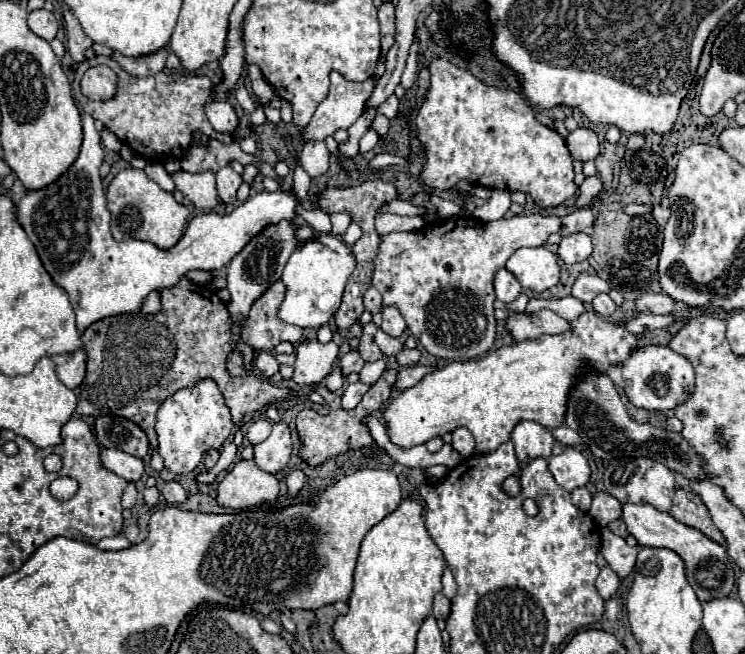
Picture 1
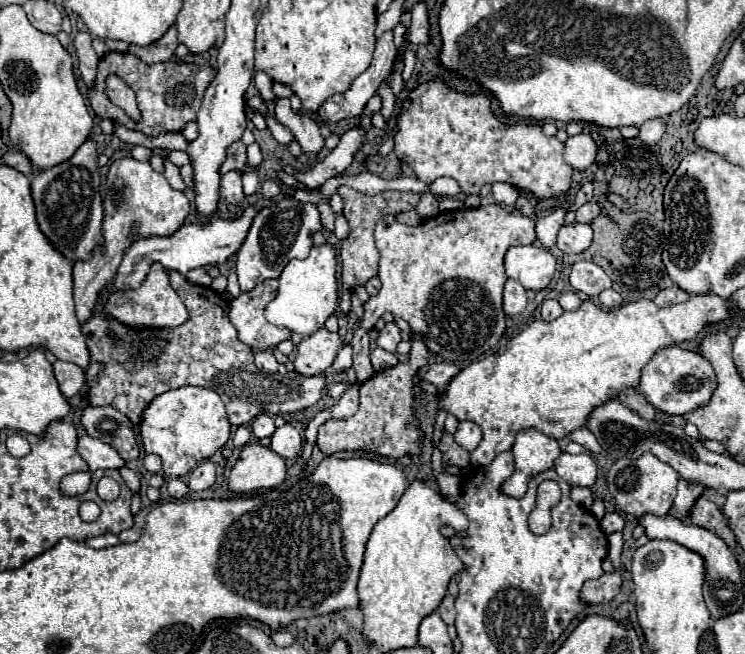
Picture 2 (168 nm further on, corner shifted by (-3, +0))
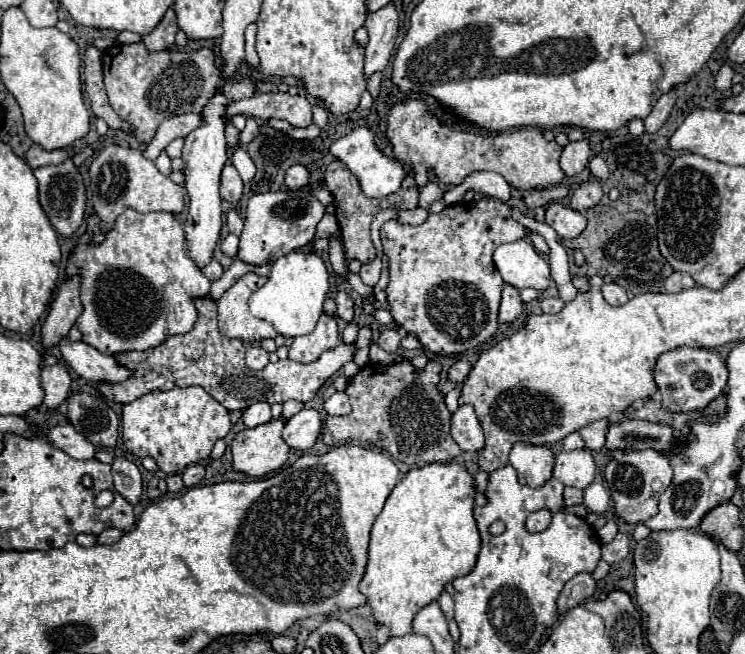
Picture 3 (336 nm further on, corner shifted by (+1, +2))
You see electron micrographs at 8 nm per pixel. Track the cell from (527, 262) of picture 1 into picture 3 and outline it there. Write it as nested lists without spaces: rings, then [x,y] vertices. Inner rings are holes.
[[[527,238],[495,248],[493,264],[499,270],[501,278],[517,290],[545,290],[551,282],[547,260],[541,254],[537,254],[537,250]]]

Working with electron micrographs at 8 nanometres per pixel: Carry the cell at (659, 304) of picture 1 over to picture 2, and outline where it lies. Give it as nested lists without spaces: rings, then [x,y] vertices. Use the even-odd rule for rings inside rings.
[[[673,286],[673,288],[667,288],[667,290],[661,290],[657,296],[655,296],[655,304],[659,308],[665,308],[665,306],[671,306],[671,304],[681,304],[681,302],[687,302],[689,300],[689,294],[685,294],[681,288]]]

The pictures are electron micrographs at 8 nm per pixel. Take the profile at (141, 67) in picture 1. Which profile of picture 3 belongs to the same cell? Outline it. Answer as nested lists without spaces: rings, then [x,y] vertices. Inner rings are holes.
[[[169,8],[163,16],[163,20],[155,26],[153,32],[145,34],[143,36],[143,44],[153,50],[153,52],[159,52],[159,50],[167,50],[175,44],[175,34],[177,34],[179,26],[177,26],[177,18],[175,18],[175,12],[173,8]]]

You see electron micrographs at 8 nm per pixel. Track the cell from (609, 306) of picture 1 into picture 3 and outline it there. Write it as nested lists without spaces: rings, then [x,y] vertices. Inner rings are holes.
[[[615,282],[603,284],[603,296],[605,296],[605,300],[607,300],[609,304],[613,304],[613,306],[625,304],[625,302],[629,300],[629,298],[627,298],[627,292],[625,292],[619,284],[615,284]]]

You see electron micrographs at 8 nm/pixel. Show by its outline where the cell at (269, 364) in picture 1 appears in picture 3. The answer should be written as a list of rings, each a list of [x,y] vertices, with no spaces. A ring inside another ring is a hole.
[[[251,344],[251,346],[247,348],[245,362],[247,362],[249,368],[253,368],[253,370],[261,370],[261,368],[265,368],[265,364],[269,362],[269,354],[267,354],[259,344]]]

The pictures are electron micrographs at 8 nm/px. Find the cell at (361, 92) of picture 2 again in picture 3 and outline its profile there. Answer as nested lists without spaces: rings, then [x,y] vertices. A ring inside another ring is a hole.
[[[393,2],[369,14],[365,20],[369,32],[369,44],[365,46],[365,76],[371,76],[377,70],[385,70],[391,50],[395,48],[397,30],[399,30],[399,12]]]

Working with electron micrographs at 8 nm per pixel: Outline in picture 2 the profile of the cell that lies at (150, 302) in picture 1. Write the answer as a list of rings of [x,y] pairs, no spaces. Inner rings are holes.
[[[153,264],[147,280],[137,290],[121,290],[109,296],[109,302],[105,306],[105,314],[111,318],[117,318],[119,322],[125,322],[127,326],[153,326],[153,328],[173,328],[185,322],[189,318],[185,304],[177,296],[177,292],[169,286],[169,274],[163,270],[163,266]]]

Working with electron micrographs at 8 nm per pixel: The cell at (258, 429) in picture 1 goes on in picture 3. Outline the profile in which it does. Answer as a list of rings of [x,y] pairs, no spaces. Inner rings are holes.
[[[255,402],[243,410],[241,420],[245,428],[255,428],[257,424],[267,424],[271,420],[271,406],[267,402]]]

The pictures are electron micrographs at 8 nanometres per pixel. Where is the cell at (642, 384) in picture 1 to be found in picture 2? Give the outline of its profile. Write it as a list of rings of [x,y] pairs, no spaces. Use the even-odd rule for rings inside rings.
[[[667,346],[661,348],[651,360],[649,364],[643,368],[641,372],[641,382],[639,382],[639,390],[645,396],[645,400],[665,412],[665,414],[679,414],[683,416],[689,410],[695,410],[697,406],[703,406],[705,402],[709,402],[711,394],[713,394],[713,386],[717,386],[713,368],[709,366],[709,362],[705,358],[701,358],[701,354],[691,352],[691,350],[683,350],[679,346]]]

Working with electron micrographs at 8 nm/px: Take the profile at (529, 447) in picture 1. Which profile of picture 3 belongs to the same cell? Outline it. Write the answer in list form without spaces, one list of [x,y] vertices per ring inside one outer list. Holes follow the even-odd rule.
[[[515,444],[509,456],[509,464],[517,470],[521,484],[541,488],[551,478],[555,456],[547,446]]]

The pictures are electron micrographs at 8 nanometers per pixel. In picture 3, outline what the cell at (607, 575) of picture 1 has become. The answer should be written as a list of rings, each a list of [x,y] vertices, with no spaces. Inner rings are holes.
[[[577,574],[573,576],[561,590],[559,598],[557,598],[557,610],[559,614],[565,614],[569,608],[575,608],[577,604],[585,602],[587,598],[591,598],[591,594],[595,592],[595,580],[591,578],[591,574]]]

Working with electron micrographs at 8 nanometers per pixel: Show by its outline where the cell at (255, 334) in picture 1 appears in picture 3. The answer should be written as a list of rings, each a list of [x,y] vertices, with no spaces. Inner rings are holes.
[[[253,272],[241,276],[229,290],[223,292],[223,296],[217,300],[219,308],[219,332],[227,338],[239,338],[243,342],[259,342],[263,338],[275,338],[275,328],[255,318],[249,312],[247,300],[249,296],[265,284],[265,276],[257,276]]]

